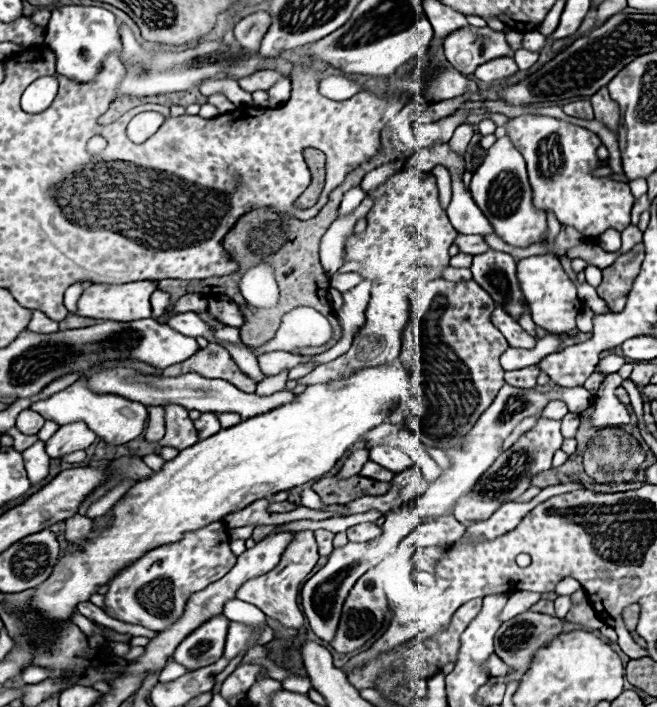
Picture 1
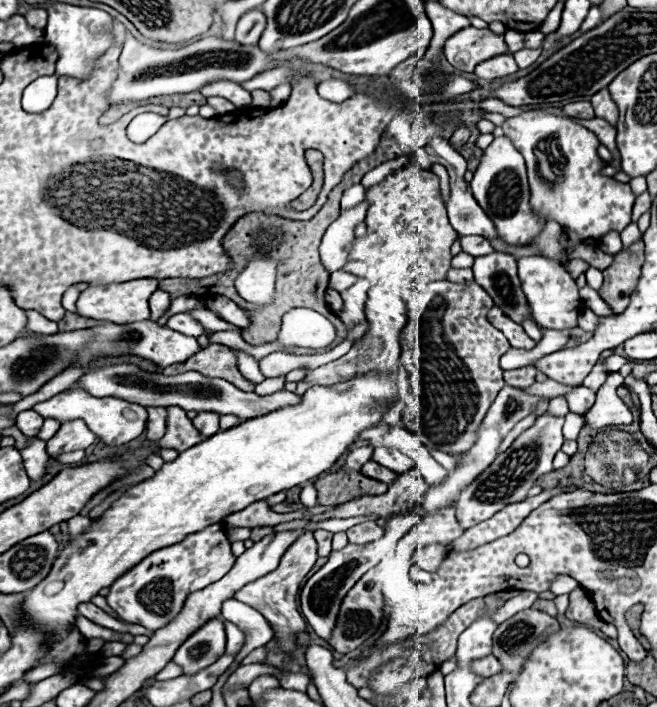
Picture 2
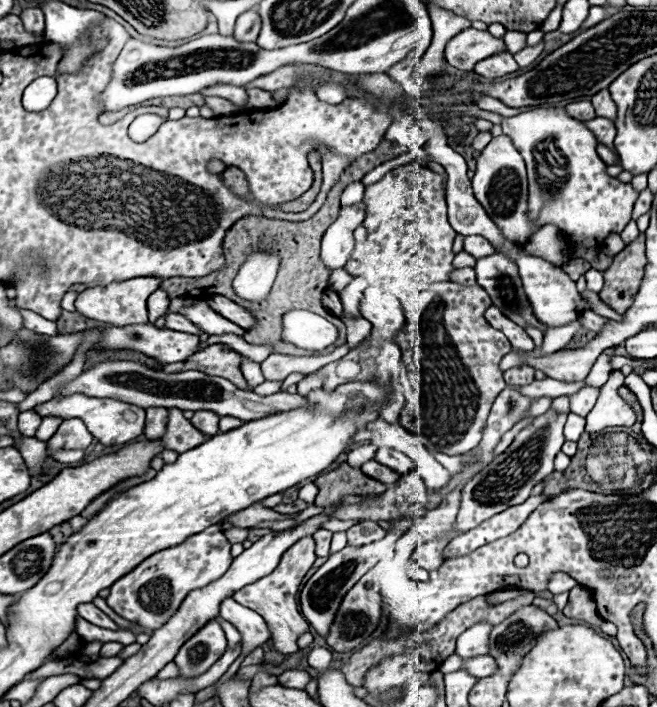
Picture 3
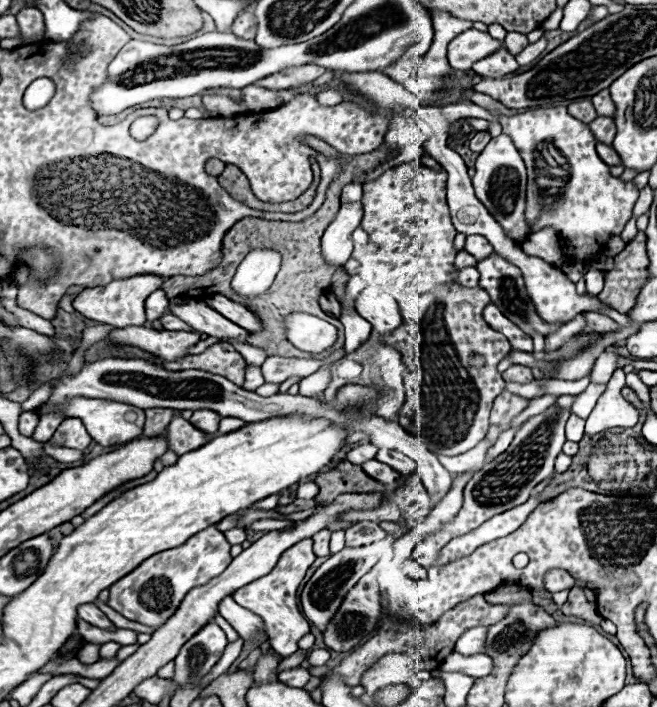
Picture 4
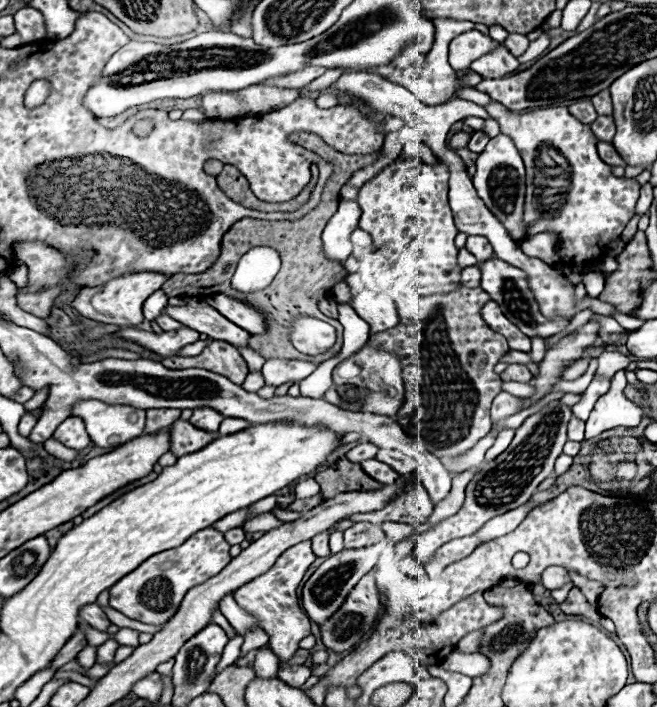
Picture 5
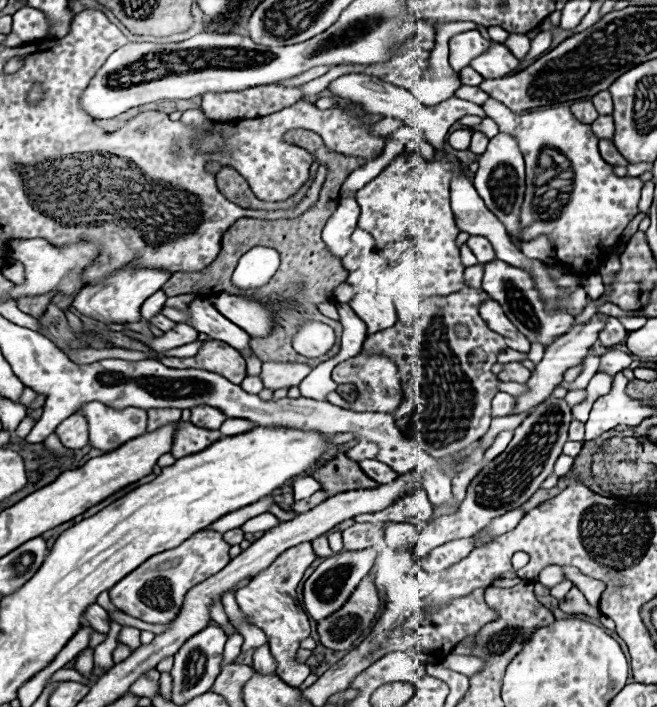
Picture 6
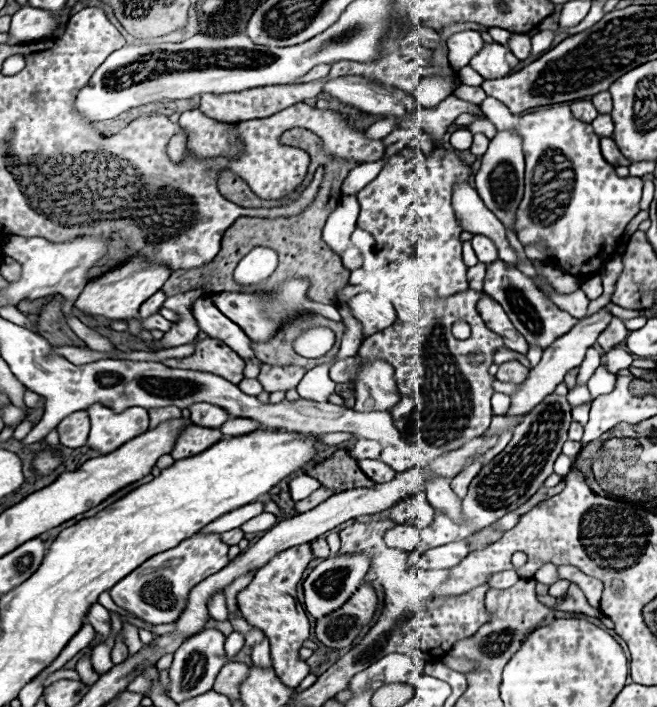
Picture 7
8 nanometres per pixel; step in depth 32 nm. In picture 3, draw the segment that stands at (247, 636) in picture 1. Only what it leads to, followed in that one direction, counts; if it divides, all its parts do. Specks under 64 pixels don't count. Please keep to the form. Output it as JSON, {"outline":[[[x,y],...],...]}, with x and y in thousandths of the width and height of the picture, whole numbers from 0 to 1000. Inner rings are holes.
{"outline":[[[332,871],[332,877],[335,877],[335,883],[338,883],[338,891],[344,894],[344,902],[347,902],[347,914],[353,914],[356,908],[365,908],[368,902],[365,902],[365,894],[350,883],[350,880],[344,880],[341,874],[335,874]]]}

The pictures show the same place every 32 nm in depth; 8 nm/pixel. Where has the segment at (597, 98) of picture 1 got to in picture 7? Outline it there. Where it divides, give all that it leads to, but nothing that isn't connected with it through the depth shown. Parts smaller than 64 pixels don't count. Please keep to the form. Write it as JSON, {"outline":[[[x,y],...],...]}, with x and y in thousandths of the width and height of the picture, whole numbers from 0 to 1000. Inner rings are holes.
{"outline":[[[910,130],[904,139],[901,139],[901,147],[907,150],[907,156],[913,161],[928,161],[932,158],[932,139],[925,130]]]}

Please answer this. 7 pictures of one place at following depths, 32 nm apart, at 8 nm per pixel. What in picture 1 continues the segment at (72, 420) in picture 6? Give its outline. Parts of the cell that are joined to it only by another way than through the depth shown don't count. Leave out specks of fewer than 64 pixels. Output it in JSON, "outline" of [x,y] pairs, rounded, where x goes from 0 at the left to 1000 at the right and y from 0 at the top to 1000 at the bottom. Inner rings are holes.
{"outline":[[[107,597],[88,605],[88,611],[70,625],[76,648],[94,648],[97,642],[131,636],[146,622],[146,614],[125,597]]]}

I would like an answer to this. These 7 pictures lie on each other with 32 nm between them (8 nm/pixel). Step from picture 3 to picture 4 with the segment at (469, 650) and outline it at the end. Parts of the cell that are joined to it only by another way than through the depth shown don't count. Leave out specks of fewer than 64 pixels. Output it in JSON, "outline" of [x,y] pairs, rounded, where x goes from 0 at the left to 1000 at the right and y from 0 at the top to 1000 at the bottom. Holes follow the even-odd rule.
{"outline":[[[740,885],[718,888],[715,894],[706,894],[706,900],[694,908],[694,922],[709,928],[737,922],[737,905],[740,905]]]}

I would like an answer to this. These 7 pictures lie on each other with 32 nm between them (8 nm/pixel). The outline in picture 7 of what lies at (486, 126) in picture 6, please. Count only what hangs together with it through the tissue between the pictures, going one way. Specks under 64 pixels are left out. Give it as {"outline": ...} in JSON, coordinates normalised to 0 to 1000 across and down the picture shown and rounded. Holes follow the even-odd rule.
{"outline":[[[725,170],[725,173],[718,173],[718,175],[706,178],[706,181],[709,181],[709,184],[715,184],[718,190],[734,187],[734,190],[740,190],[743,195],[749,195],[749,192],[755,190],[755,181],[752,181],[752,175],[749,175],[746,170]]]}

